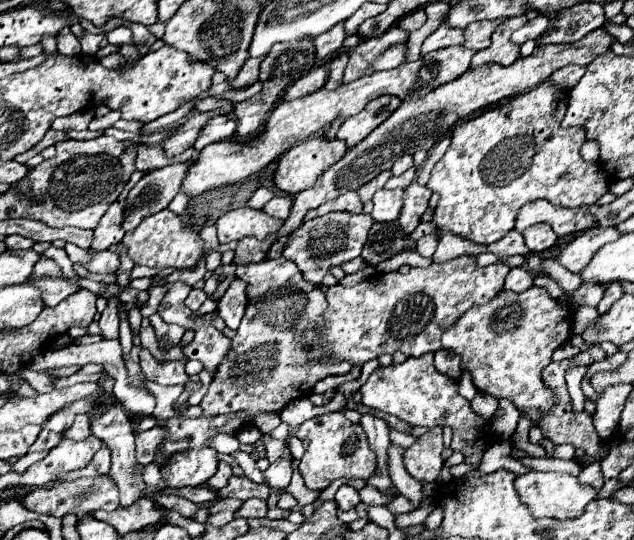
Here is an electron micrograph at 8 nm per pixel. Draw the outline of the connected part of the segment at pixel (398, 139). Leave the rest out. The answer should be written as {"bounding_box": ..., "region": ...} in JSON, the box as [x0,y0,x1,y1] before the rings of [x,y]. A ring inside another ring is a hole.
{"bounding_box":[233,27,613,265],"region":[[[599,27],[599,29],[591,31],[589,35],[585,35],[583,39],[575,41],[575,43],[569,43],[569,45],[539,45],[539,47],[535,47],[535,51],[529,57],[517,59],[509,67],[499,67],[497,63],[483,65],[479,69],[463,73],[461,77],[457,77],[451,83],[439,85],[437,89],[433,89],[431,93],[427,93],[421,99],[403,101],[385,123],[381,123],[375,131],[371,131],[371,135],[367,139],[363,139],[359,145],[347,149],[343,159],[339,159],[337,163],[327,167],[313,187],[309,187],[309,189],[295,195],[291,213],[289,213],[289,217],[285,219],[285,223],[281,225],[279,231],[267,235],[263,241],[259,241],[255,237],[239,239],[233,263],[235,265],[259,263],[277,239],[281,239],[285,235],[291,235],[291,231],[295,231],[303,223],[303,217],[307,215],[307,211],[311,211],[311,209],[319,207],[321,203],[325,203],[329,199],[335,199],[335,197],[339,197],[347,191],[357,191],[361,185],[371,181],[381,171],[391,169],[391,165],[393,165],[391,157],[397,157],[397,155],[403,155],[403,153],[413,155],[417,149],[425,149],[425,151],[431,149],[443,137],[443,133],[447,133],[461,117],[467,117],[467,115],[471,115],[471,113],[475,113],[475,111],[479,111],[479,109],[483,109],[491,103],[497,103],[501,99],[519,95],[519,93],[535,87],[535,85],[539,85],[543,79],[547,79],[559,67],[565,67],[565,65],[571,65],[571,63],[589,65],[595,55],[601,55],[611,47],[611,39],[613,37],[607,33],[607,29]]]}

